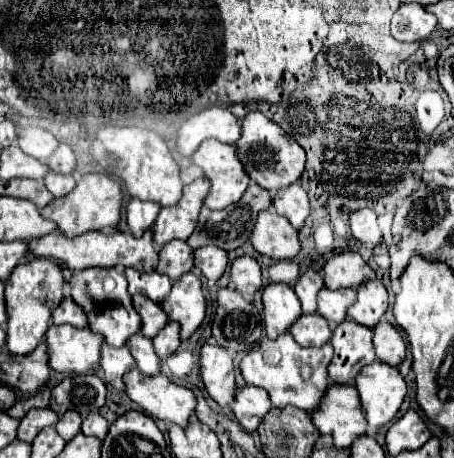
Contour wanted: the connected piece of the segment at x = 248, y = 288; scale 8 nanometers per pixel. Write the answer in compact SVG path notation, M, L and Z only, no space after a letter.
M252 257L234 259L230 267L230 277L232 277L232 283L236 283L236 289L246 297L252 297L264 287L260 265Z

